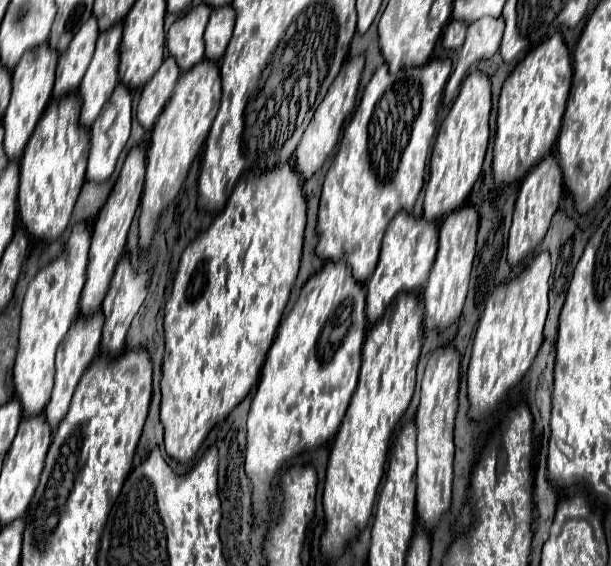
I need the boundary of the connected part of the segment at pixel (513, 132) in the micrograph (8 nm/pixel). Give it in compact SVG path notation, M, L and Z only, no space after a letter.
M555 33L533 51L529 51L505 79L499 95L497 133L493 149L493 177L497 183L513 183L523 179L527 171L549 153L561 129L571 75L573 67L569 49L563 43L561 35Z

